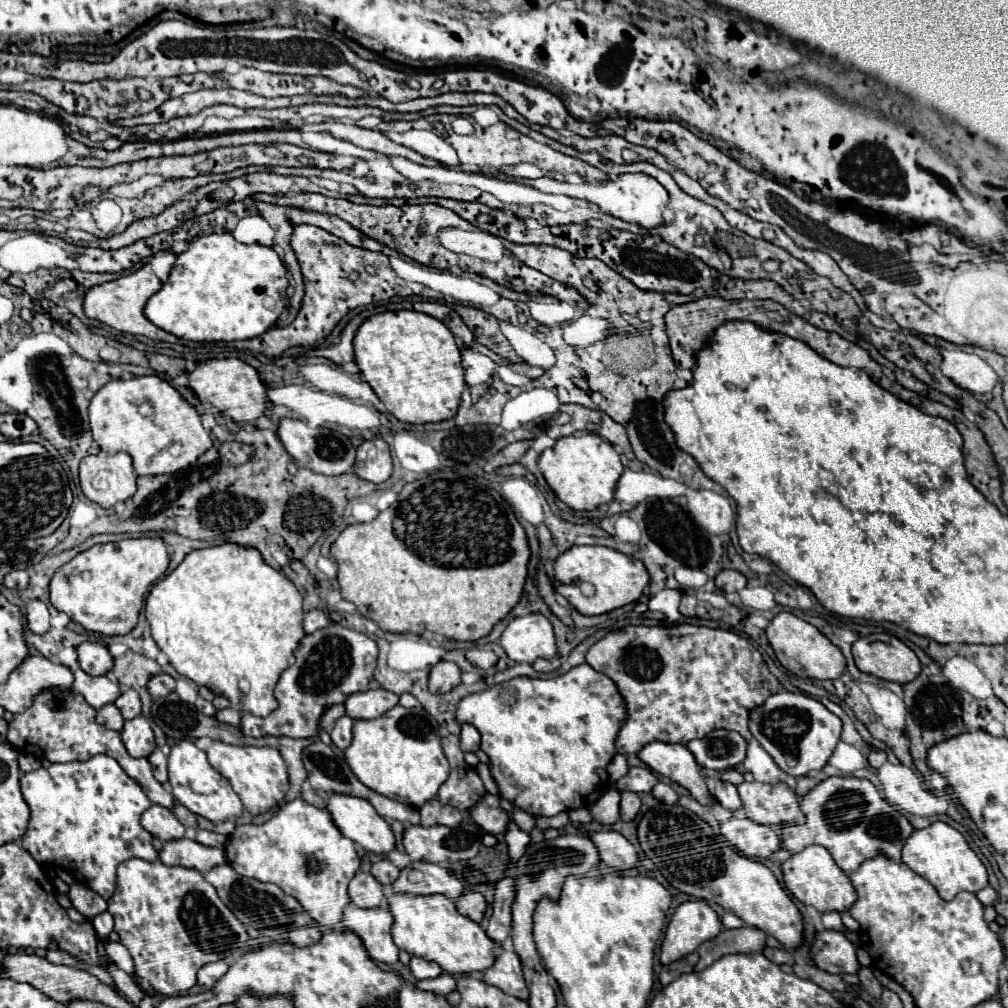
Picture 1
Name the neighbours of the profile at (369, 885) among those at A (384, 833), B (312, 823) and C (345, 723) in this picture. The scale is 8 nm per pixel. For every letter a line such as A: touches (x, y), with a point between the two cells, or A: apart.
A: apart
B: touches (348, 885)
C: apart

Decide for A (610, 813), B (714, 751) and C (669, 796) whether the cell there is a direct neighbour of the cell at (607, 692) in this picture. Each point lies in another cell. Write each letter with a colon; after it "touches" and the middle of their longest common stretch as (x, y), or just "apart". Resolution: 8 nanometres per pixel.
A: touches (601, 796)
B: apart
C: apart

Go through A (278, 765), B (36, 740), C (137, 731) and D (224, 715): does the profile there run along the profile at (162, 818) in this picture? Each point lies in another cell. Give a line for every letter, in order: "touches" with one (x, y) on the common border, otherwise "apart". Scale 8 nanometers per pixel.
A: apart
B: touches (162, 806)
C: apart
D: apart

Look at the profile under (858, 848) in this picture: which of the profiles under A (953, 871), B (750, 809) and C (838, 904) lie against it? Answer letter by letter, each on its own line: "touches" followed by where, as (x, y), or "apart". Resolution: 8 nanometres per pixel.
A: touches (904, 845)
B: touches (802, 812)
C: touches (828, 852)

